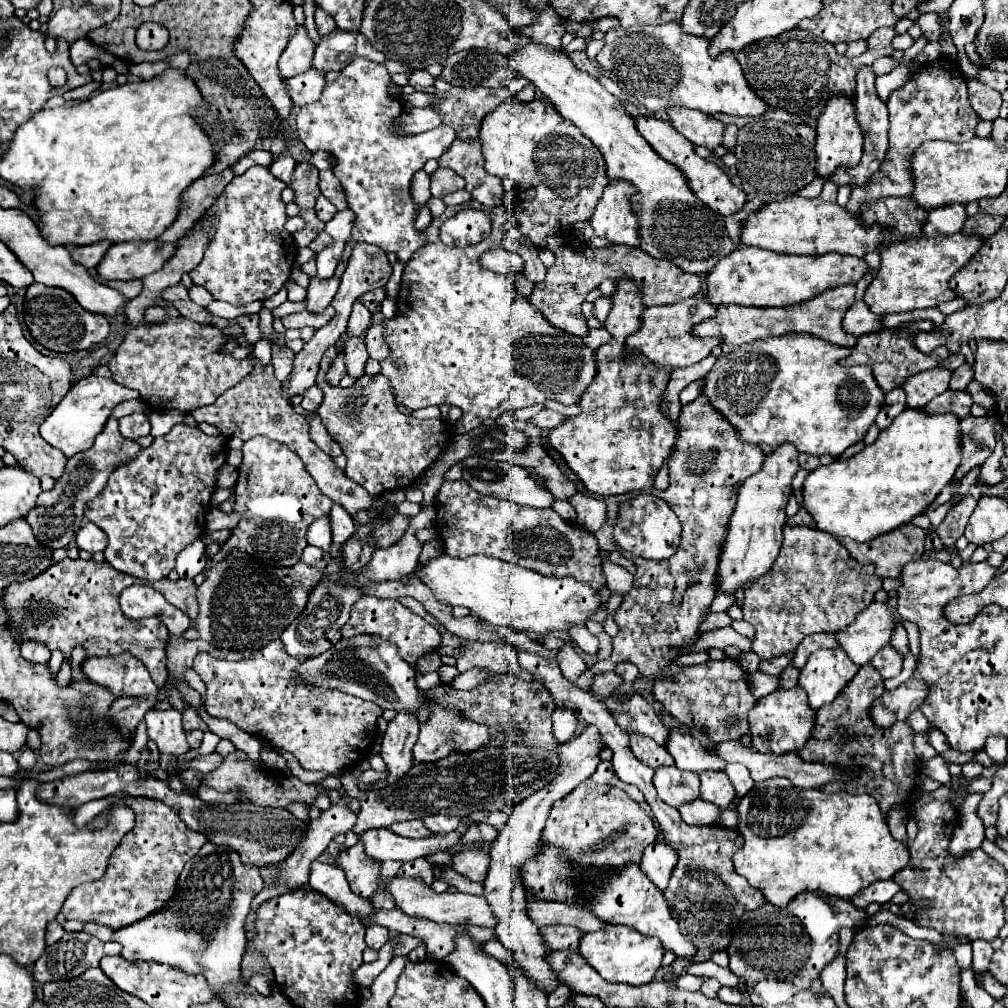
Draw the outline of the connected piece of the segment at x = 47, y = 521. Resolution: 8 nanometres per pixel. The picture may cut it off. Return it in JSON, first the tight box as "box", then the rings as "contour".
{"box":[25,417,141,549],"contour":[[[111,417],[107,421],[103,433],[95,439],[93,447],[83,451],[83,453],[77,453],[75,457],[69,459],[63,477],[55,483],[55,489],[53,491],[43,491],[37,499],[35,509],[31,509],[31,513],[25,517],[27,523],[33,529],[35,539],[41,545],[47,545],[49,549],[69,547],[73,543],[77,531],[83,527],[83,509],[85,509],[85,505],[101,493],[101,489],[105,487],[109,475],[115,471],[115,465],[127,463],[139,451],[141,451],[141,447],[135,441],[121,437],[121,433],[117,429],[117,419]]]}

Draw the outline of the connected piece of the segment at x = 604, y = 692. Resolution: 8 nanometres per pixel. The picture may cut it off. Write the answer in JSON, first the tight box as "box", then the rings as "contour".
{"box":[591,671,619,697],"contour":[[[605,671],[605,673],[597,673],[591,685],[591,693],[595,697],[607,697],[613,693],[615,685],[619,683],[619,677],[613,671]]]}

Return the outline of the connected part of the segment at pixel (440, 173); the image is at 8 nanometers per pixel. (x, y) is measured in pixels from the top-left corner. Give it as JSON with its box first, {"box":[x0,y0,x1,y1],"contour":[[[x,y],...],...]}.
{"box":[431,167,465,197],"contour":[[[439,167],[435,173],[431,173],[431,195],[433,197],[445,197],[463,187],[465,187],[465,179],[459,177],[453,169]]]}

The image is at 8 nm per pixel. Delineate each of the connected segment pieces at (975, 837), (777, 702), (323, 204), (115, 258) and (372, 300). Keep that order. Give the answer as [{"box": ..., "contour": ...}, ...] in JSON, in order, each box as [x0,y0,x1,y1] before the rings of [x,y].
[{"box":[949,793,985,857],"contour":[[[975,793],[975,795],[969,795],[963,803],[961,815],[955,823],[955,831],[949,843],[949,853],[953,857],[963,857],[967,851],[979,849],[985,839],[985,827],[975,813],[979,801],[981,801],[981,793]]]},{"box":[749,685,815,755],"contour":[[[797,685],[793,689],[777,689],[775,693],[769,693],[767,697],[761,697],[749,713],[749,725],[751,725],[751,739],[759,751],[783,755],[789,751],[795,751],[803,747],[809,741],[809,733],[815,725],[815,711],[807,703],[807,693]]]},{"box":[315,195,337,223],"contour":[[[319,195],[319,201],[317,201],[315,209],[317,209],[317,215],[319,215],[319,219],[321,219],[323,223],[329,223],[329,221],[333,219],[333,215],[337,213],[335,205],[331,205],[323,195]]]},{"box":[97,241,175,281],"contour":[[[159,241],[115,243],[109,247],[105,257],[97,265],[97,273],[107,281],[143,279],[145,275],[159,271],[173,253],[175,253],[173,243]]]},{"box":[361,289,385,314],"contour":[[[375,289],[375,291],[367,291],[361,303],[374,314],[377,312],[379,303],[381,303],[383,299],[385,299],[385,289]]]}]

